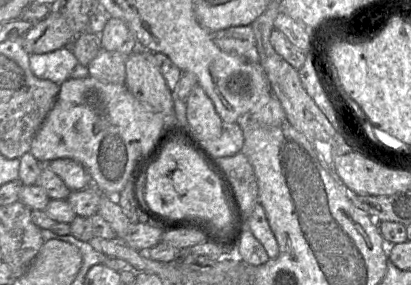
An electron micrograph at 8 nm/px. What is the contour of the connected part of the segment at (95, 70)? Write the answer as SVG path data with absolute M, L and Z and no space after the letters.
M101 48L87 69L90 76L102 82L125 84L125 60L123 54Z

